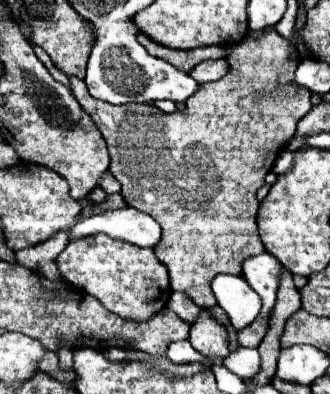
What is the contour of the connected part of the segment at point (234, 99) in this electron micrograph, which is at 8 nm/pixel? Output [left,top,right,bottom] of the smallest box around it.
[70,31,312,309]

